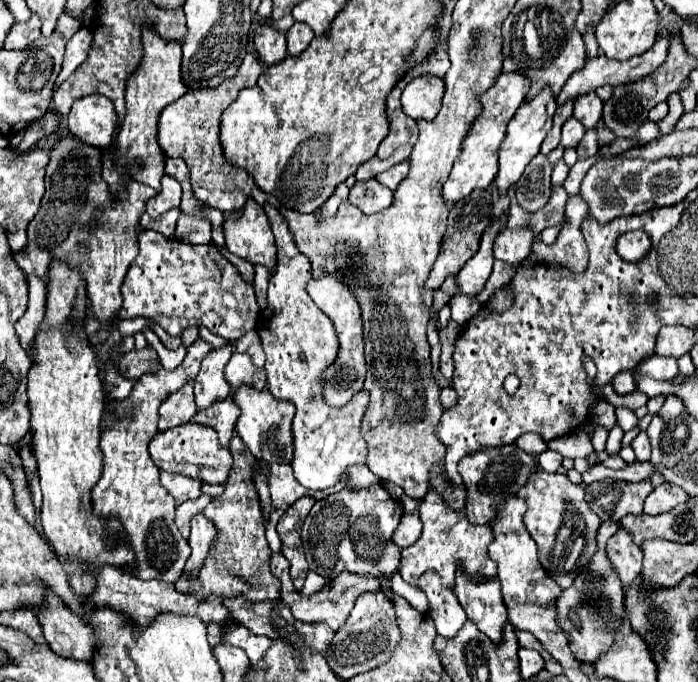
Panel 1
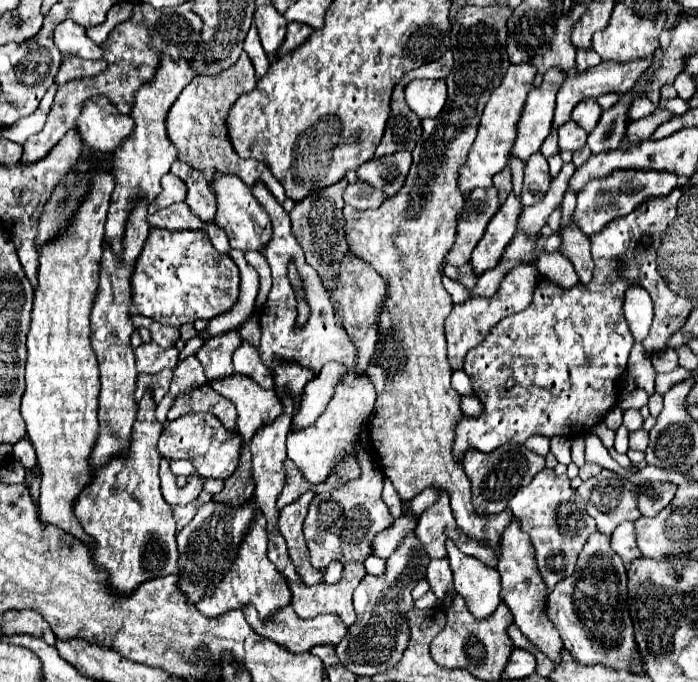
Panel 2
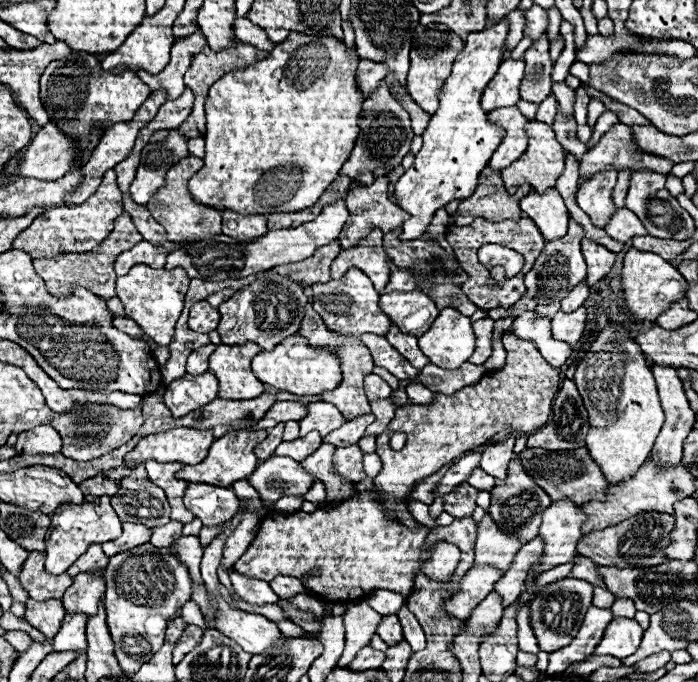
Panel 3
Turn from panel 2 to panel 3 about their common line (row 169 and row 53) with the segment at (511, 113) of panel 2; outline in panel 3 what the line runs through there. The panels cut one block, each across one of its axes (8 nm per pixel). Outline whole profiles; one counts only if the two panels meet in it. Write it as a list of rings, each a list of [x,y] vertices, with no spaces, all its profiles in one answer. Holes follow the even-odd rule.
[[[504,18],[490,28],[468,34],[466,48],[454,60],[452,74],[440,90],[440,106],[422,134],[422,150],[416,154],[414,164],[394,184],[394,196],[410,214],[410,218],[404,220],[404,232],[400,234],[400,240],[420,238],[438,208],[444,208],[452,200],[468,198],[476,188],[480,170],[488,164],[488,158],[496,146],[500,146],[506,130],[488,122],[488,112],[484,112],[480,106],[480,94],[494,78],[502,62],[506,36],[508,20]]]

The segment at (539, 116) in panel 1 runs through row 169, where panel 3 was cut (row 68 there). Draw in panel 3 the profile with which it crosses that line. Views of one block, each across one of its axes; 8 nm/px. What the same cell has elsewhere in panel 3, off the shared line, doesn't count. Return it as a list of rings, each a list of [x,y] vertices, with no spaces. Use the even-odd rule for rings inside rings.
[[[504,60],[482,94],[482,108],[486,112],[496,106],[514,106],[520,102],[520,82],[524,78],[524,60]]]

